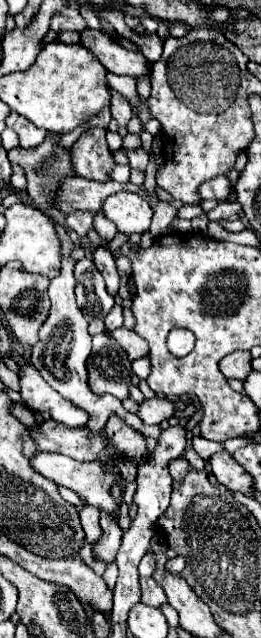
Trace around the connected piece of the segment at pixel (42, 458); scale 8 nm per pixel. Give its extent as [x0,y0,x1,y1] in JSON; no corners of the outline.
[33,452,119,520]

